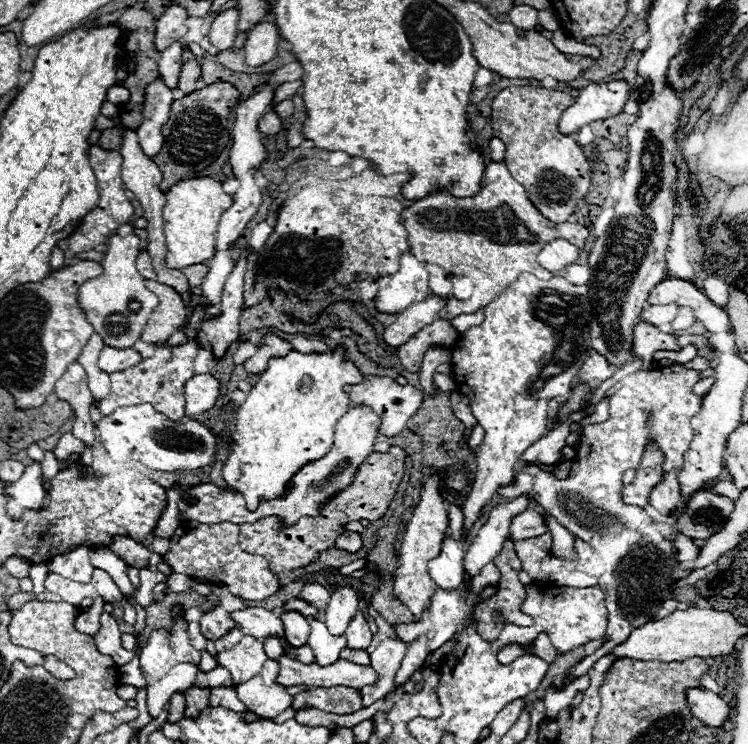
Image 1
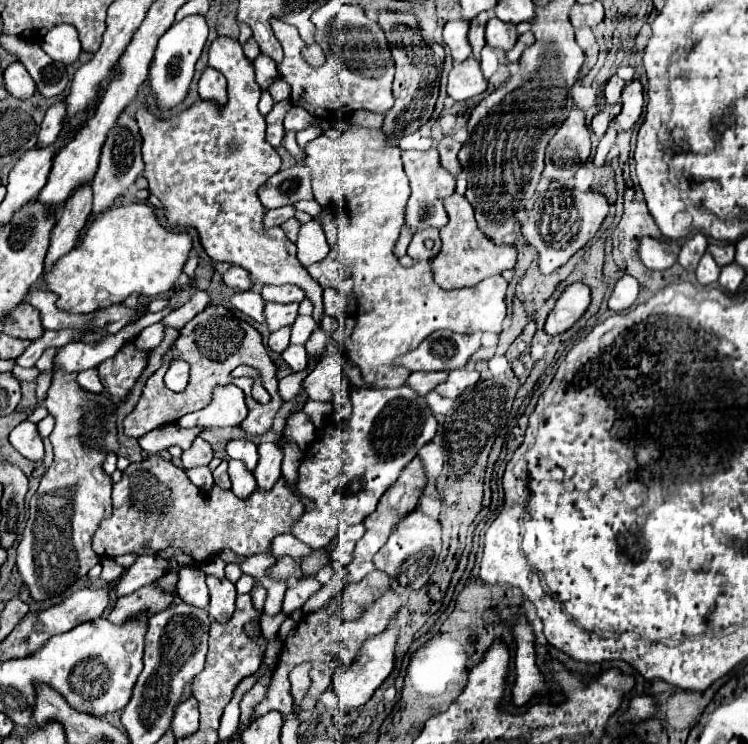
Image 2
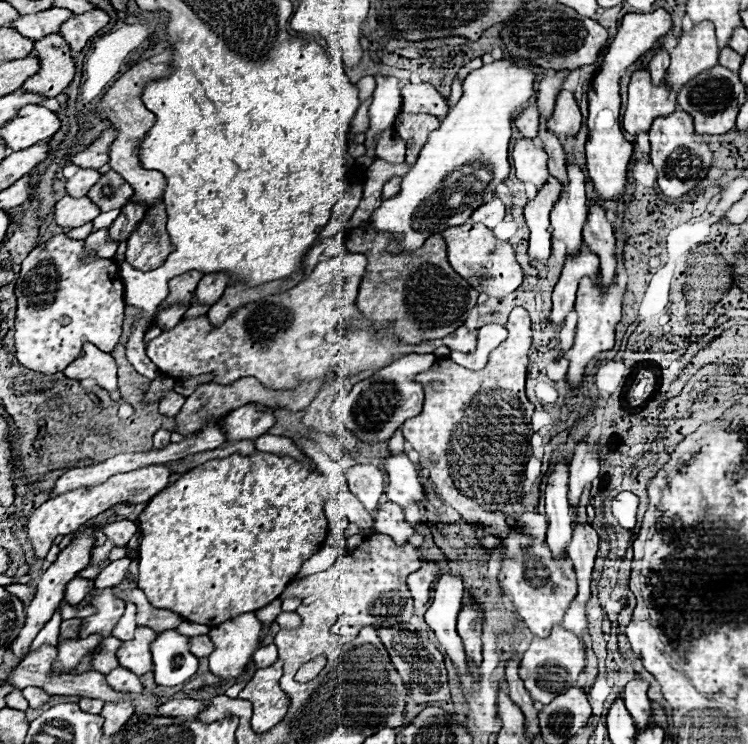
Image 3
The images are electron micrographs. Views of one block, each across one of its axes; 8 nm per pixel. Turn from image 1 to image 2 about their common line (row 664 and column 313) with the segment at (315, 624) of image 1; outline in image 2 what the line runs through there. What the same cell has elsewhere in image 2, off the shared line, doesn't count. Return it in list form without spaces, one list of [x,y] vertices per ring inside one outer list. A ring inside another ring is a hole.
[[[298,316],[296,322],[292,324],[292,334],[290,334],[290,344],[304,344],[310,338],[310,332],[314,330],[316,322],[310,316]]]

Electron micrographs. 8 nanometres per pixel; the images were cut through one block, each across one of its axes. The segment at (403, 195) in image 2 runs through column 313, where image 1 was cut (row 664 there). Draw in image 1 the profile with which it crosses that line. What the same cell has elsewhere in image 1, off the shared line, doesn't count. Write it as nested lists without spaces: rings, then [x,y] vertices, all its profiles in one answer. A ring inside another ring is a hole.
[[[268,658],[259,676],[235,688],[239,700],[254,700],[252,704],[246,704],[250,712],[264,718],[276,718],[292,704],[292,696],[286,692],[284,686],[276,684],[276,676],[278,664]],[[172,659],[172,666],[170,666],[168,674],[162,674],[158,680],[154,678],[150,682],[148,676],[144,674],[148,686],[152,686],[152,706],[146,704],[148,714],[152,716],[152,720],[160,716],[160,712],[164,710],[164,706],[170,700],[170,694],[174,694],[174,692],[186,692],[194,684],[194,678],[196,678],[198,671],[198,666],[194,664],[182,662],[173,663]]]

